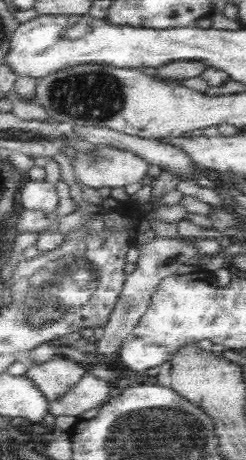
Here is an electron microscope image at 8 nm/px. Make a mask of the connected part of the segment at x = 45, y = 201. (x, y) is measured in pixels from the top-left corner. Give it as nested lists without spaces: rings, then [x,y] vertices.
[[[25,178],[17,189],[17,205],[24,209],[41,209],[50,211],[58,207],[58,196],[55,185],[46,180]]]

